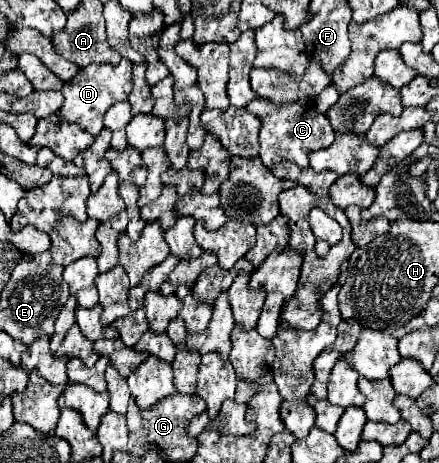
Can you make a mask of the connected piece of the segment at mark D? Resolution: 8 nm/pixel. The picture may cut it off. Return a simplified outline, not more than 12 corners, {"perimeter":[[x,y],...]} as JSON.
{"perimeter":[[132,63],[88,65],[62,87],[60,119],[94,137],[128,99]]}

